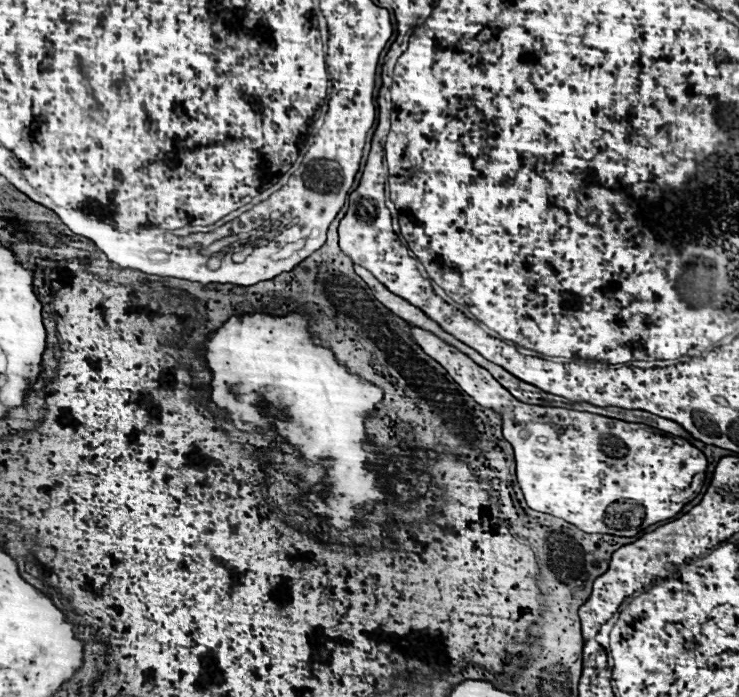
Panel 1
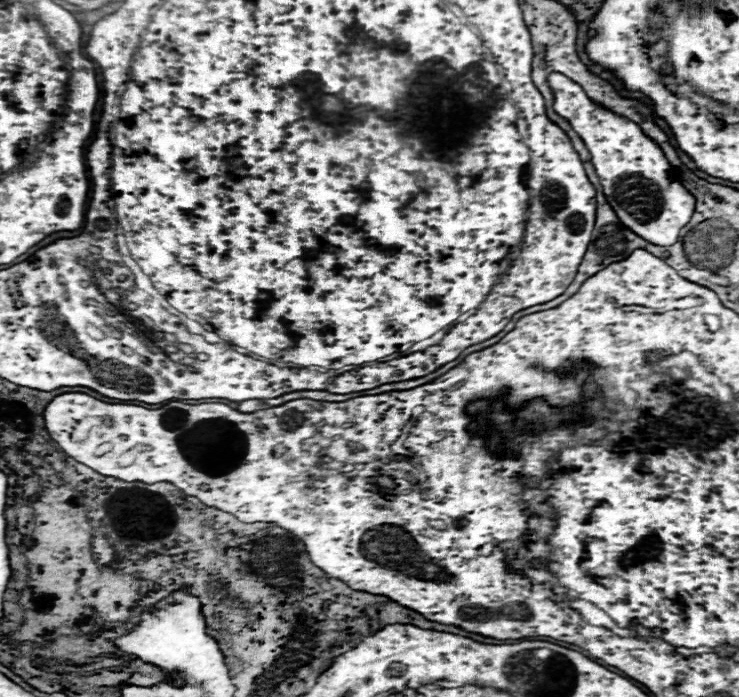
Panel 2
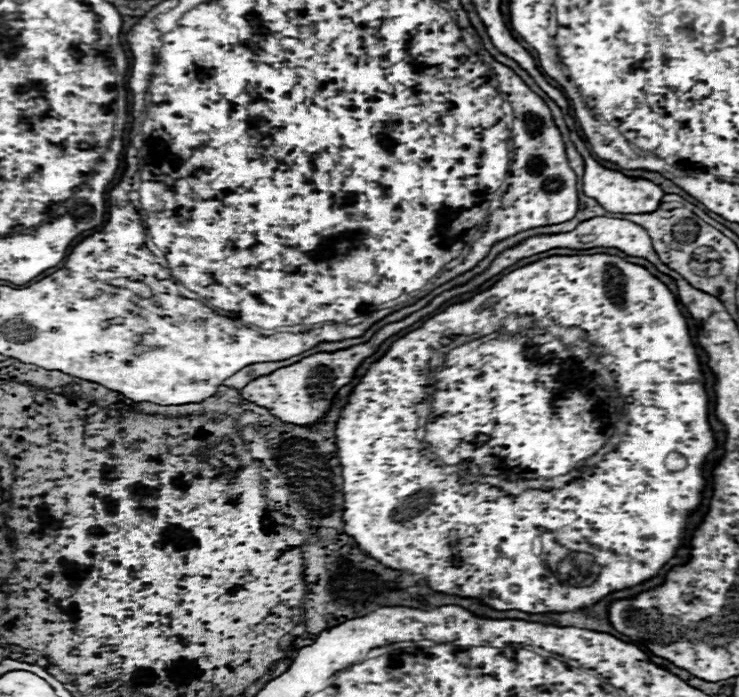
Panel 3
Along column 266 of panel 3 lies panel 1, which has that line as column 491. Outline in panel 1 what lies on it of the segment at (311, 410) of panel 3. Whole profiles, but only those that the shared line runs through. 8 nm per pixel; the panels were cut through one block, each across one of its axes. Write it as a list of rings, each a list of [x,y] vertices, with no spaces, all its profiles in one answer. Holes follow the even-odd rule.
[[[410,324],[410,330],[416,344],[430,358],[440,362],[468,396],[472,396],[480,406],[492,408],[502,416],[504,438],[514,448],[518,484],[528,506],[536,512],[562,518],[588,534],[634,537],[640,530],[676,516],[682,510],[682,504],[674,504],[670,496],[686,490],[692,478],[708,466],[706,456],[690,442],[646,424],[622,422],[558,406],[524,404],[516,400],[498,380],[494,380],[488,370],[478,366],[458,348],[414,324]],[[634,506],[638,506],[640,527],[637,528],[634,522],[630,522],[634,520],[630,518],[630,510],[634,514]]]

